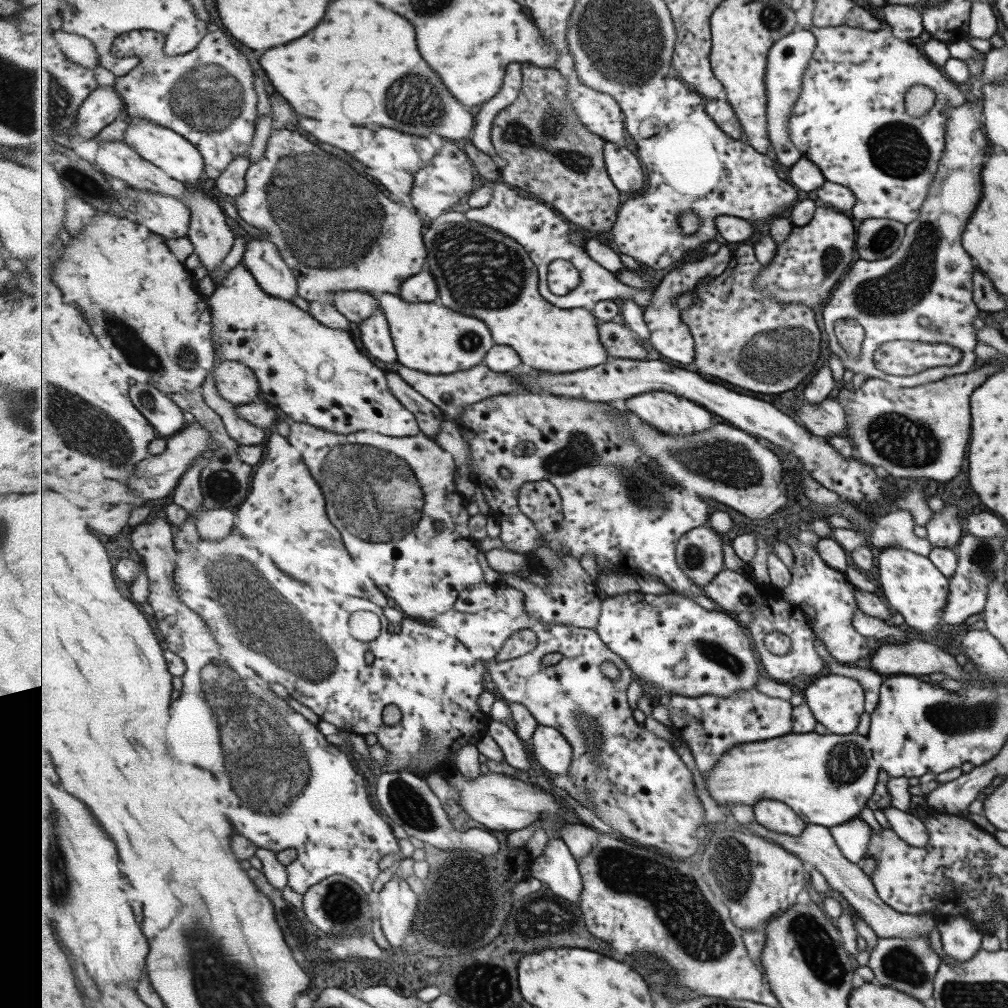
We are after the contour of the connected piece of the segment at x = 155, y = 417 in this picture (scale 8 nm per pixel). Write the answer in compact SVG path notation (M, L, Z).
M136 382L131 387L131 400L150 419L159 435L171 437L183 431L185 416L182 407L158 387Z

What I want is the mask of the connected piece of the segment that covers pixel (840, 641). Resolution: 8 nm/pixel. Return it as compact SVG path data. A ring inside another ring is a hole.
M797 535L786 536L786 544L793 555L791 583L784 588L787 600L799 604L806 602L813 615L812 630L827 652L838 663L852 663L869 660L871 648L867 637L855 632L851 626L851 617L858 609L854 599L853 584L842 571L835 570L819 555L817 547L811 544L798 542Z

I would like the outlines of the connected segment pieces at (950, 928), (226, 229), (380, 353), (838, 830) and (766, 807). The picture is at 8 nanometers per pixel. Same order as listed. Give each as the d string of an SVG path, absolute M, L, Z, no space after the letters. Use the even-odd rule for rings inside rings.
M963 916L938 920L936 928L941 948L948 957L965 962L980 949L982 932Z
M195 187L188 188L184 200L184 204L191 209L191 228L189 228L188 239L194 246L193 252L199 254L209 272L218 271L224 263L222 260L232 251L237 234L231 230L231 225L227 224L231 215L228 213L229 210L219 207L219 204L213 202L207 194L199 191L200 189Z
M381 309L375 311L358 324L358 328L362 344L374 358L385 363L398 361L398 351L390 331L390 322L384 311Z
M855 818L843 824L837 824L837 826L830 826L828 829L843 858L853 863L864 858L864 852L872 833L864 821Z
M763 799L753 808L755 820L778 833L799 836L805 826L799 814L786 802Z

